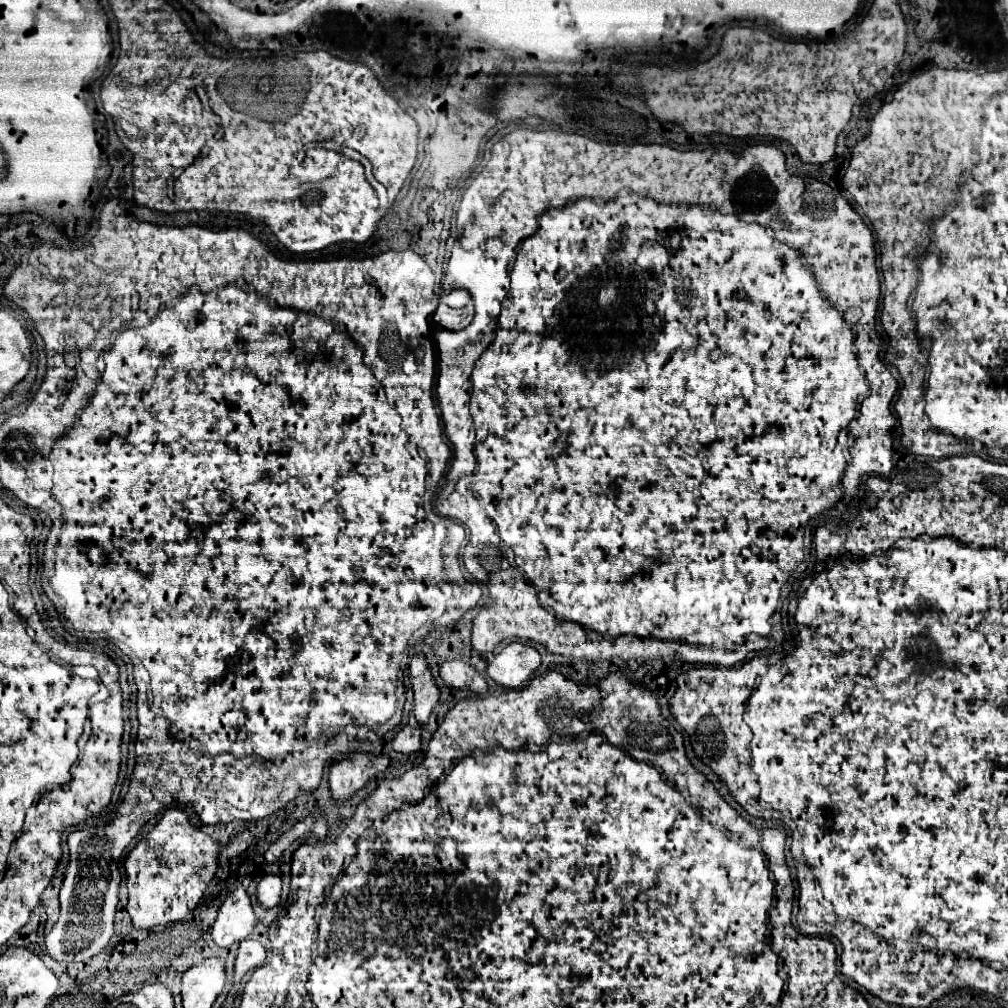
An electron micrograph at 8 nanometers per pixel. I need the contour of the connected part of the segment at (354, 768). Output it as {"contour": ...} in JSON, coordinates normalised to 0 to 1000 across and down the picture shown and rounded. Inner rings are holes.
{"contour":[[[356,747],[346,749],[346,753],[338,753],[332,759],[328,759],[326,769],[326,781],[328,791],[332,797],[344,795],[352,785],[360,783],[366,773],[370,773],[374,767],[380,767],[386,761],[384,749],[368,749],[368,747]]]}

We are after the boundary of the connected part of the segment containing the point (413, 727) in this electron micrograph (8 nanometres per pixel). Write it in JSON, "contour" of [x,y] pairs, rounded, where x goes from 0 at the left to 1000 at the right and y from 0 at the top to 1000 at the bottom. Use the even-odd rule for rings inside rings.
{"contour":[[[408,711],[406,717],[392,729],[390,733],[390,743],[394,747],[400,747],[400,749],[408,749],[412,745],[418,743],[418,721],[416,717]]]}

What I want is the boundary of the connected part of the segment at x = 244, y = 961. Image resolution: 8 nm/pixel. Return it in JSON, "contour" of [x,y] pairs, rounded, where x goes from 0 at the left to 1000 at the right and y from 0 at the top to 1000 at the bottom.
{"contour":[[[239,934],[237,941],[235,941],[231,973],[237,975],[245,963],[259,959],[261,955],[263,955],[263,939],[255,934]]]}

